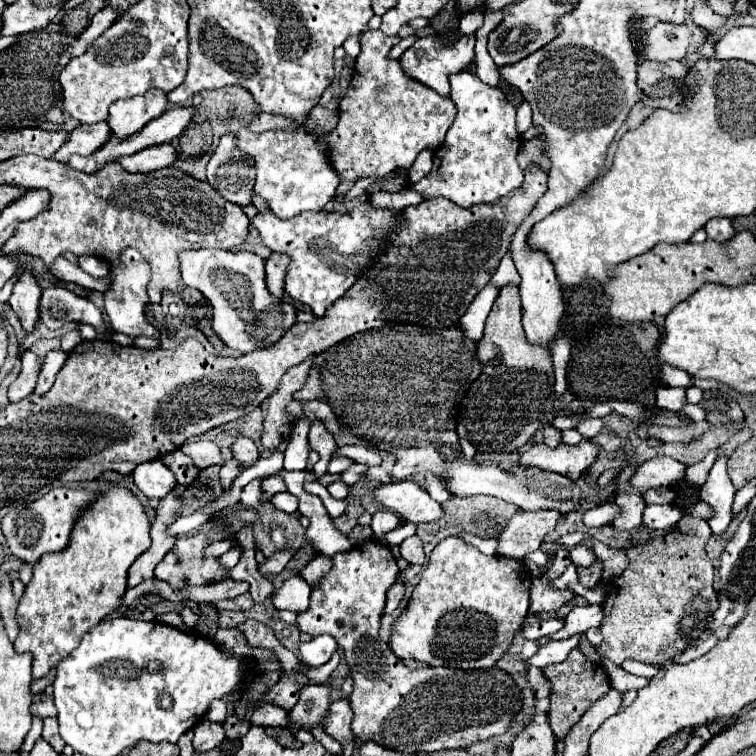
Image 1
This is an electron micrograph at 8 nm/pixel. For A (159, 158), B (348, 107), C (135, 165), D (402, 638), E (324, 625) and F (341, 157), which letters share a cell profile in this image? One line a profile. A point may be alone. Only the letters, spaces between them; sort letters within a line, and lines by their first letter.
A C
B F
D
E

